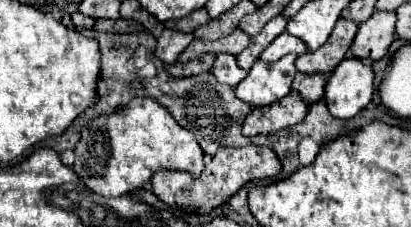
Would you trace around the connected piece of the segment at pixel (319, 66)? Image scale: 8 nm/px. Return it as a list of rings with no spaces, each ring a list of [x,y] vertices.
[[[340,18],[340,22],[336,22],[328,42],[324,46],[320,46],[320,50],[298,56],[296,70],[302,74],[316,74],[316,72],[330,74],[346,58],[346,52],[350,50],[350,44],[356,36],[356,30],[358,30],[358,24],[352,24],[344,18]]]

